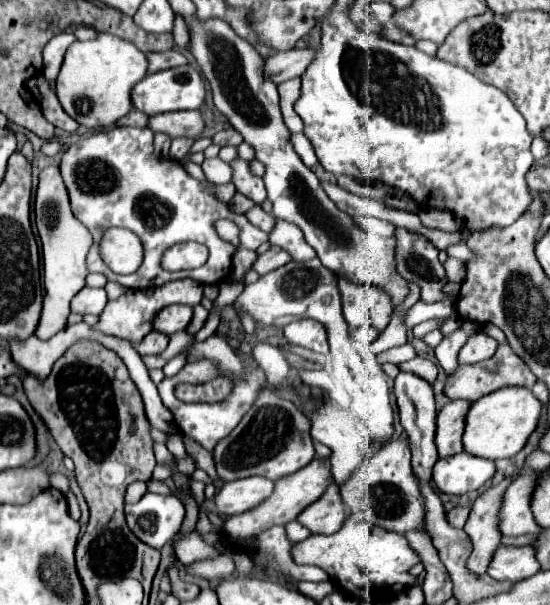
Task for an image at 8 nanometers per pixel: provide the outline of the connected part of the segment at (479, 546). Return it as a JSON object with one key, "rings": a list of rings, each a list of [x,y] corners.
{"rings":[[[502,480],[498,486],[484,490],[472,504],[472,512],[468,522],[464,524],[464,532],[472,540],[472,554],[466,562],[468,570],[476,576],[486,574],[486,568],[492,558],[492,550],[500,544],[500,534],[496,534],[496,514],[500,508],[500,498],[504,494],[504,486],[510,480]]]}

